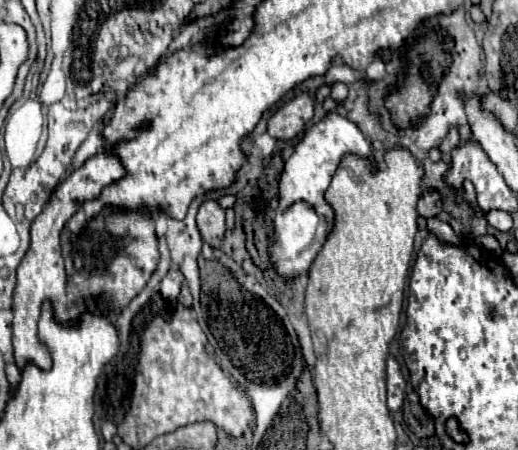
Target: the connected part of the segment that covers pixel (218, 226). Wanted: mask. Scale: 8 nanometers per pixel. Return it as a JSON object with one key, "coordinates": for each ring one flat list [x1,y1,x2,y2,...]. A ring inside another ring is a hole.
{"coordinates":[[205,201,197,213,197,227,205,243,213,249,219,249,225,237,225,209,215,201]]}

